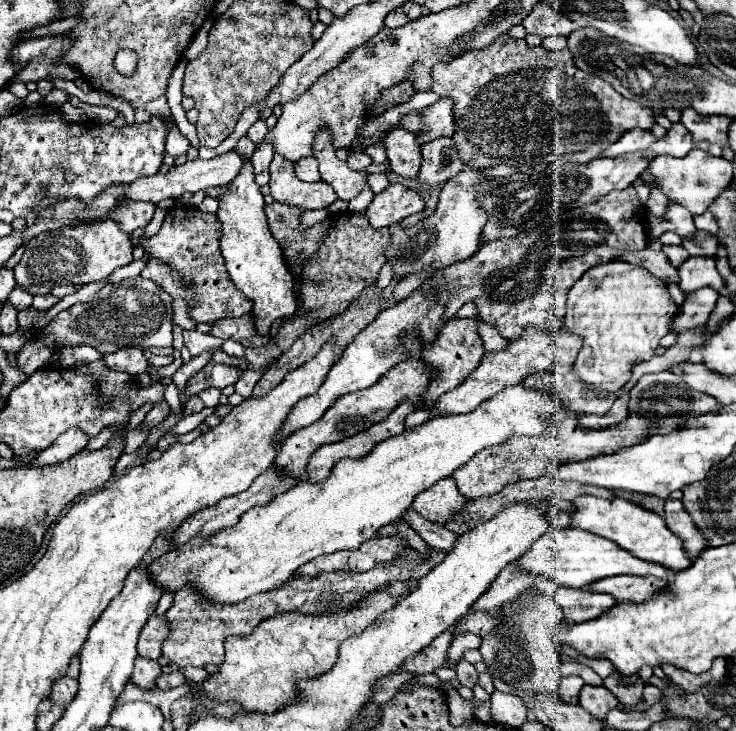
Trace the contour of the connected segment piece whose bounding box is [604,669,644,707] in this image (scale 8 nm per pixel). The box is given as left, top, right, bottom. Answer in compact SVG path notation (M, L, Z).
M614 669L610 677L604 679L604 687L608 687L618 699L622 705L626 707L634 707L636 703L642 701L642 689L644 689L644 681L636 681L636 683L624 683L622 681L622 675Z

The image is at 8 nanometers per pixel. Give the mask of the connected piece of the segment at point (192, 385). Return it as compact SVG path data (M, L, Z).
M208 361L208 365L204 369L200 369L196 375L190 377L190 381L186 385L186 395L196 395L208 387L224 389L226 385L234 385L238 381L238 377L240 377L240 371L236 367Z

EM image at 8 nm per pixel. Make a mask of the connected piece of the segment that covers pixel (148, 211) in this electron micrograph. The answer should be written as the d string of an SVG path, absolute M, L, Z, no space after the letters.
M124 201L124 203L120 203L114 211L110 211L110 215L106 215L106 217L118 219L120 227L124 227L124 231L132 233L134 229L146 227L146 225L150 223L154 211L156 211L156 205L154 205L154 203Z

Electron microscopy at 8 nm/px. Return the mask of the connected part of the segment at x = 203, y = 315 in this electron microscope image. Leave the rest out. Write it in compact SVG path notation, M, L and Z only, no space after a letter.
M176 205L166 213L158 235L150 239L136 239L134 245L142 245L144 251L152 253L152 257L168 263L188 281L192 291L196 291L196 305L190 309L194 321L212 323L222 317L240 317L252 311L252 301L238 291L226 271L226 263L220 253L220 221L216 215L202 213L196 207Z

